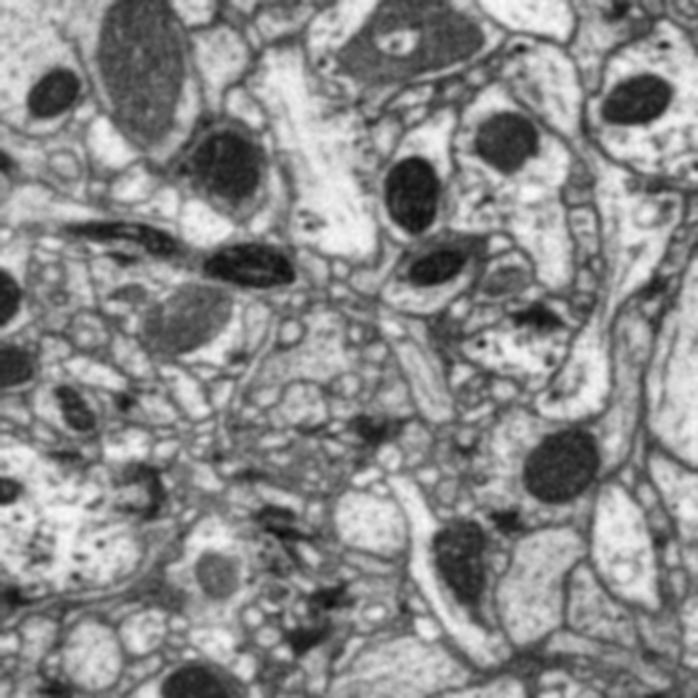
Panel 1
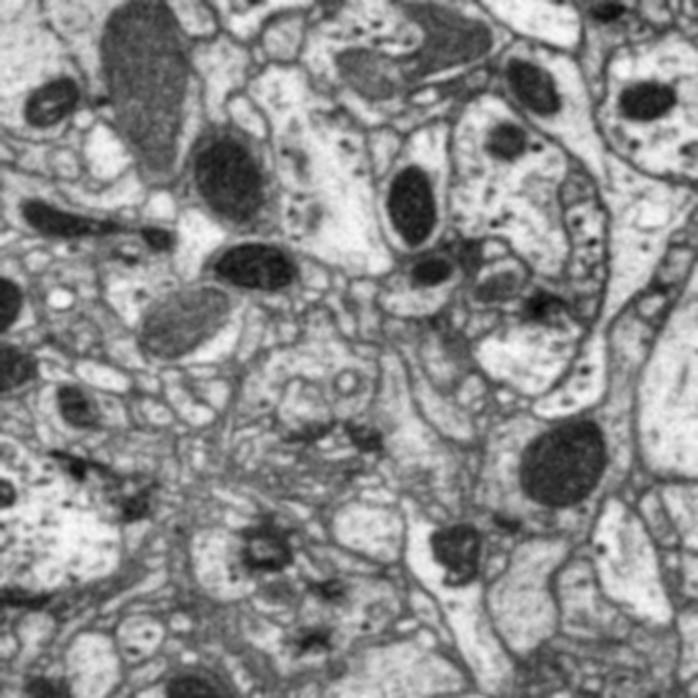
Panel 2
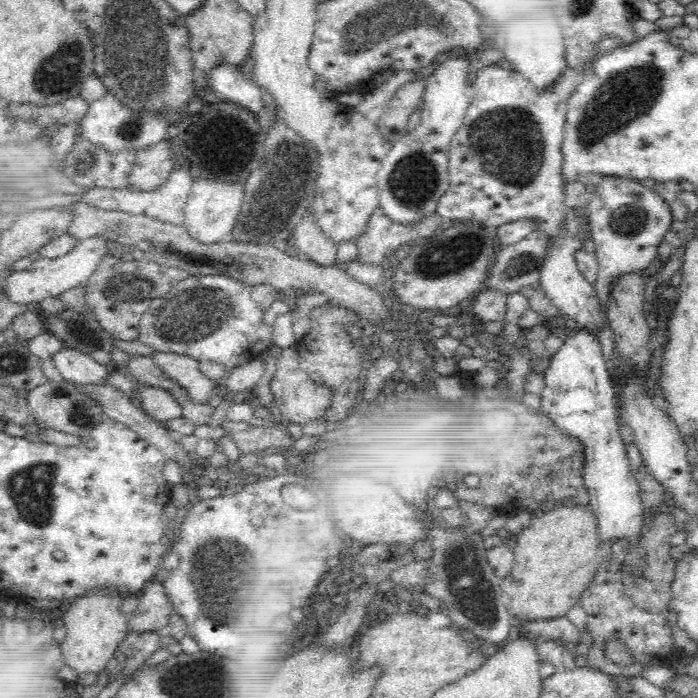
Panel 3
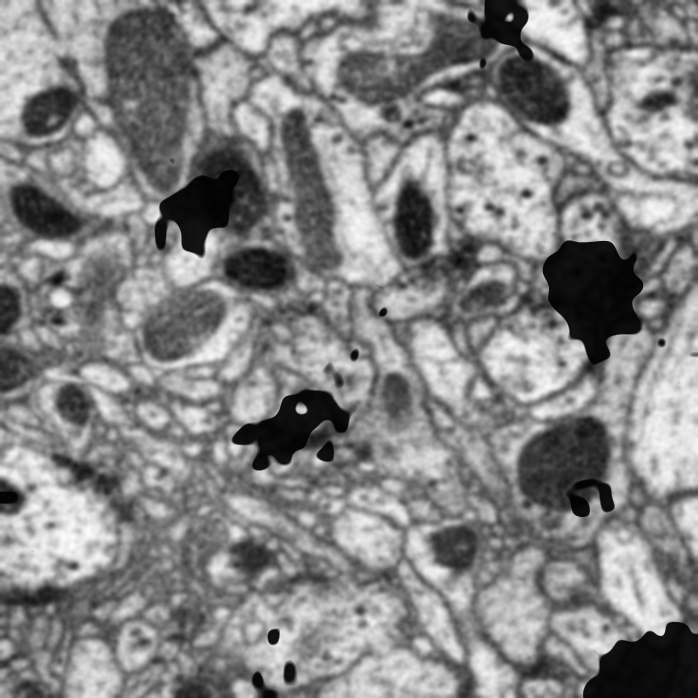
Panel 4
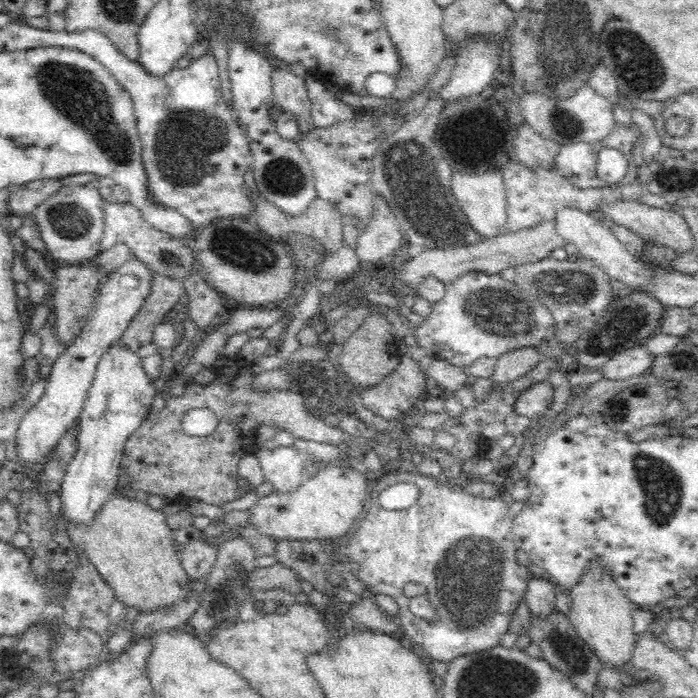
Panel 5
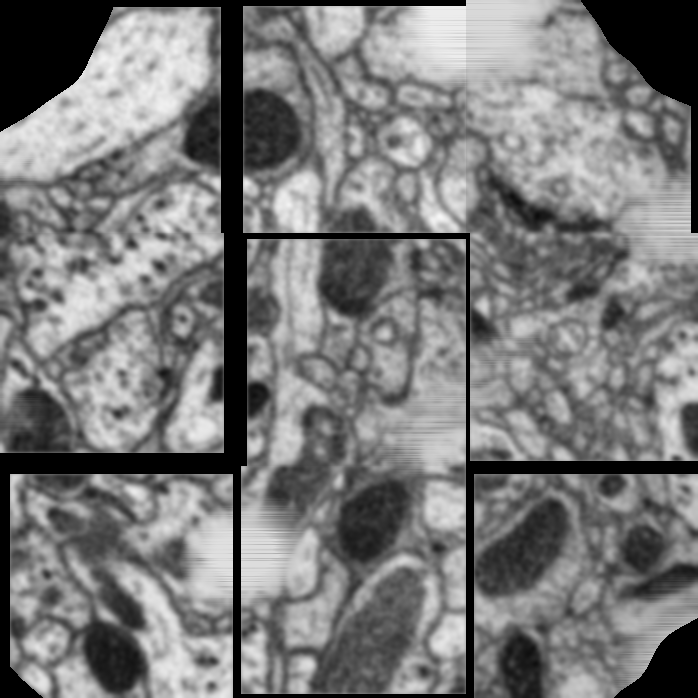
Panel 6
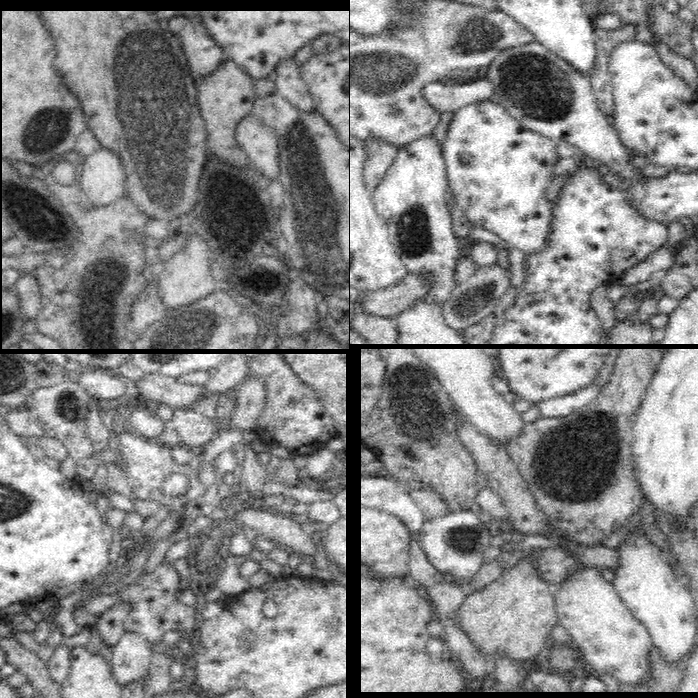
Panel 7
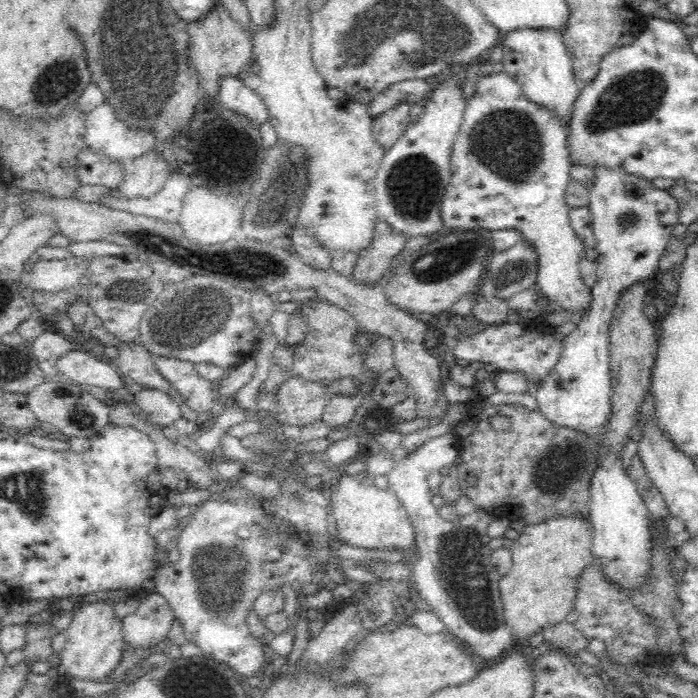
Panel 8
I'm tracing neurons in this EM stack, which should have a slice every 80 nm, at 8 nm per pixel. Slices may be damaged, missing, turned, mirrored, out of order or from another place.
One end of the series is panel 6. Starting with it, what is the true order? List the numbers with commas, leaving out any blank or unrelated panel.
6, 7, 4, 2, 1, 8, 3, 5

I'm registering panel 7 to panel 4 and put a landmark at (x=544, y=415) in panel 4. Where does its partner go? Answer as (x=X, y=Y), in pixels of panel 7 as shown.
(x=556, y=409)

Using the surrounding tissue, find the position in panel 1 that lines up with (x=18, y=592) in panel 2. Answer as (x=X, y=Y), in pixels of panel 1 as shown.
(x=18, y=592)

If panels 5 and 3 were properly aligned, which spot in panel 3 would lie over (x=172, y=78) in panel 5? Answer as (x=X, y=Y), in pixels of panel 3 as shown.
(x=525, y=78)

